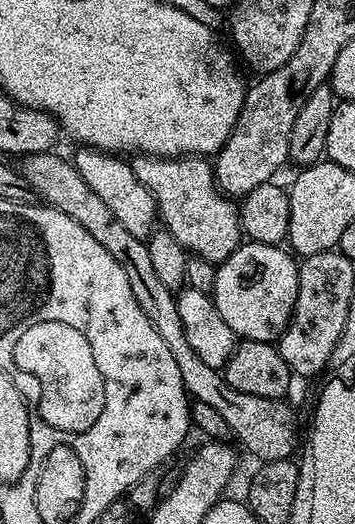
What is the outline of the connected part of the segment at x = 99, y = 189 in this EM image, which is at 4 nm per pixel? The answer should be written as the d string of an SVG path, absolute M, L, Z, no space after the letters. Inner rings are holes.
M80 145L78 149L79 151L73 155L73 161L77 172L81 172L81 180L85 180L85 184L89 184L93 192L97 192L100 200L105 200L109 212L113 212L113 216L121 220L122 226L129 233L144 240L150 238L152 230L157 226L155 198L151 194L151 189L141 184L141 180L137 180L137 172L133 172L130 161L122 162L119 159L122 157L96 150L93 146Z

